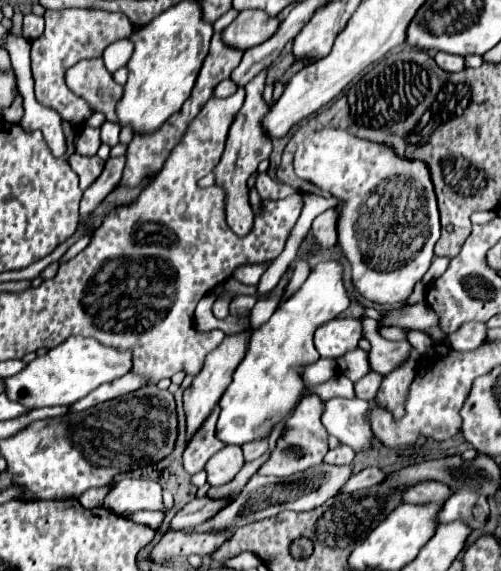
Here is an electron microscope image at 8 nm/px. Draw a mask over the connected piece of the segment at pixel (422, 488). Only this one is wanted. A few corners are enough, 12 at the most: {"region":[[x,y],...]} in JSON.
{"region":[[419,482],[403,492],[407,504],[445,502],[449,486]]}

